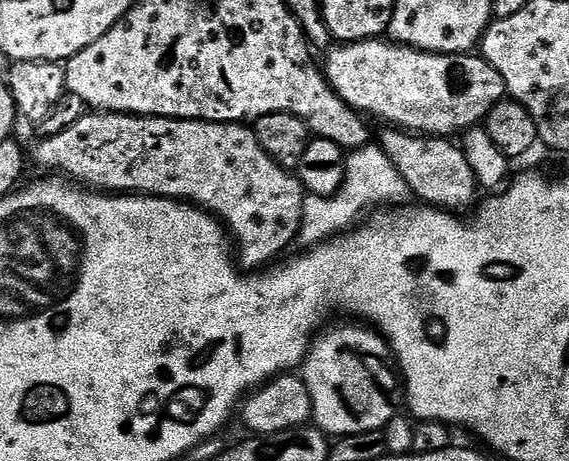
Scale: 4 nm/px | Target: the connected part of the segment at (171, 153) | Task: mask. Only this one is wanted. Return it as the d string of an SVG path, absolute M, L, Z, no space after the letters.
M92 111L91 116L83 116L80 120L72 122L68 128L52 134L48 140L43 140L33 152L33 160L43 168L56 168L56 173L62 174L68 181L79 186L86 186L91 190L98 190L104 194L142 194L145 196L167 196L171 200L186 200L197 208L203 208L206 212L214 214L225 225L234 247L237 249L237 260L244 269L259 270L272 262L278 261L284 255L283 251L292 243L296 243L299 227L301 226L301 214L303 213L303 197L305 189L298 175L294 171L282 168L276 160L270 156L257 142L254 127L246 123L238 124L210 124L208 120L170 120L164 116L124 116L122 112L97 112Z

